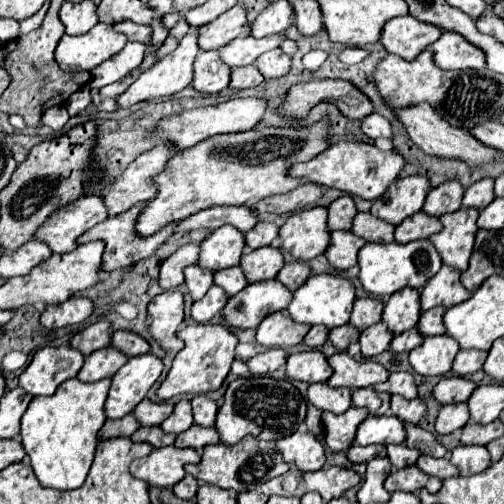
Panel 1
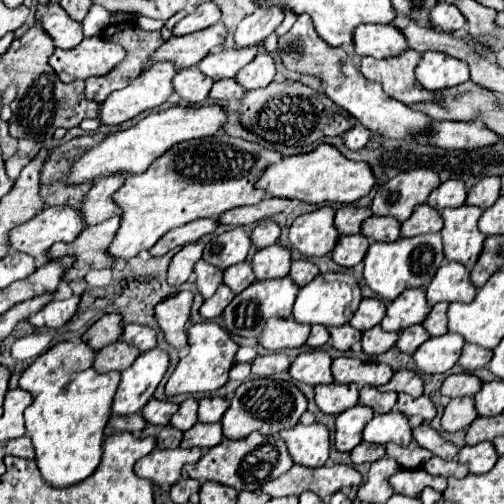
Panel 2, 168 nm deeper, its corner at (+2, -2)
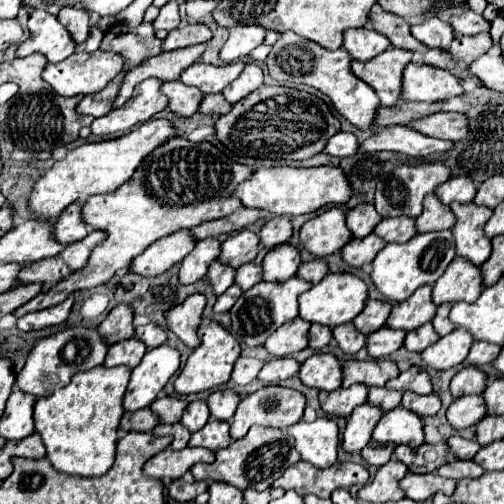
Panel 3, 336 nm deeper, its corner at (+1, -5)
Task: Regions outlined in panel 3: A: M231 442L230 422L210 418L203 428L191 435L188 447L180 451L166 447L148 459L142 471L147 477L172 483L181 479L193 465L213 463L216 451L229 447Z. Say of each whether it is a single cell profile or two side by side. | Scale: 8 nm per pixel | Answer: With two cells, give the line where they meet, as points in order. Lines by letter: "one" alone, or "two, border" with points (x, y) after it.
A: two, border (188, 446), (204, 446), (215, 452)

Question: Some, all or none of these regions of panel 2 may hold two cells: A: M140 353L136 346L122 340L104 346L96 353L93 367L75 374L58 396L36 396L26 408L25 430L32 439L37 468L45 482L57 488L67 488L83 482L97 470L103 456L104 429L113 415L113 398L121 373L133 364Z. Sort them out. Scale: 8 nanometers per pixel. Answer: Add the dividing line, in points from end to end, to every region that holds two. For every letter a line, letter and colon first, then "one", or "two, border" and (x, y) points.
A: two, border (92, 367), (101, 372), (116, 370), (120, 373)

